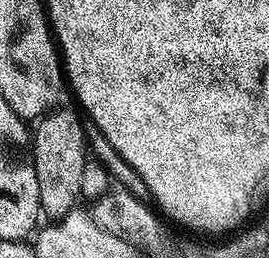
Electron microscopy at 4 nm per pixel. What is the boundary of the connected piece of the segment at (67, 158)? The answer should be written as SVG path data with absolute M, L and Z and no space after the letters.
M55 108L37 122L32 129L32 152L36 167L36 183L40 183L40 207L51 222L61 221L69 213L75 212L77 201L82 197L82 176L88 164L88 153L84 148L83 122L70 109Z

